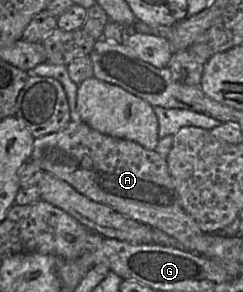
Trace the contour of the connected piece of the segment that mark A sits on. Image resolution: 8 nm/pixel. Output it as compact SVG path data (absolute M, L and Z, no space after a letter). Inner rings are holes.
M71 121L59 132L35 138L29 161L37 164L43 172L67 182L90 200L108 206L130 219L158 229L175 239L204 233L182 208L167 160L155 150L145 149L136 142L102 134L83 121Z

